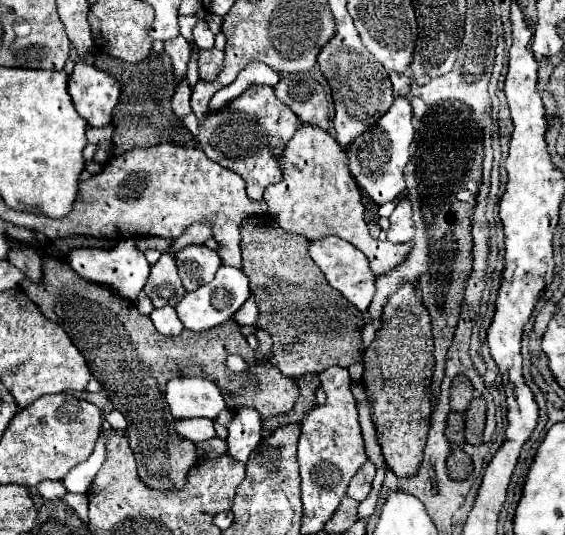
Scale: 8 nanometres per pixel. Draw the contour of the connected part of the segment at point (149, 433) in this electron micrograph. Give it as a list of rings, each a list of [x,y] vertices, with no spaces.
[[[43,257],[41,283],[23,279],[19,287],[29,299],[57,325],[61,325],[77,349],[85,355],[91,373],[109,393],[113,405],[127,417],[127,439],[137,459],[137,475],[141,483],[157,491],[179,491],[187,485],[187,473],[197,463],[195,445],[181,441],[175,435],[175,419],[165,405],[165,383],[173,377],[203,377],[213,381],[227,403],[229,411],[253,407],[263,419],[279,413],[289,413],[299,397],[299,387],[291,377],[285,377],[273,365],[257,365],[259,387],[247,383],[245,373],[231,373],[225,367],[229,355],[241,355],[253,365],[253,349],[247,345],[239,325],[229,319],[217,329],[193,333],[185,329],[179,337],[157,333],[151,317],[137,311],[135,303],[97,287],[73,273],[67,261]]]

